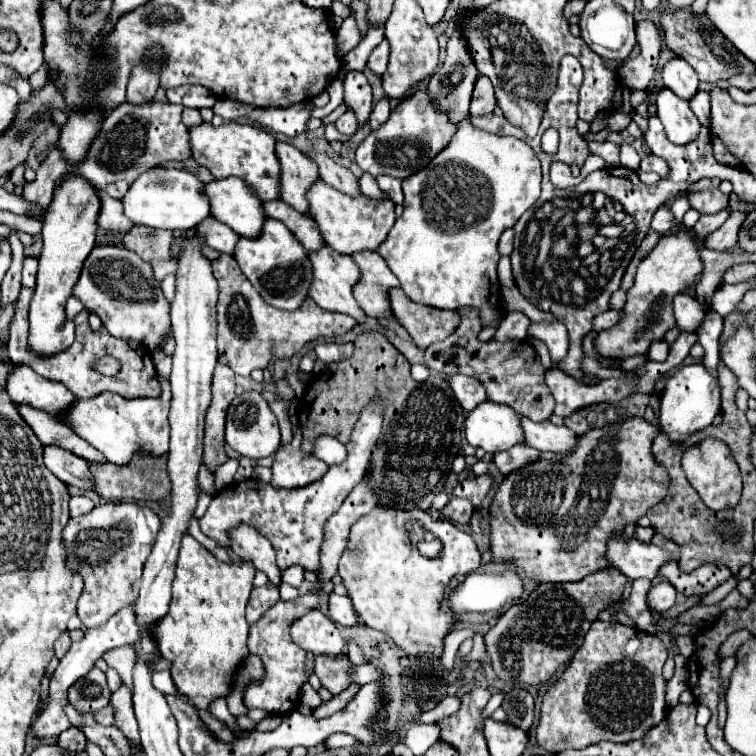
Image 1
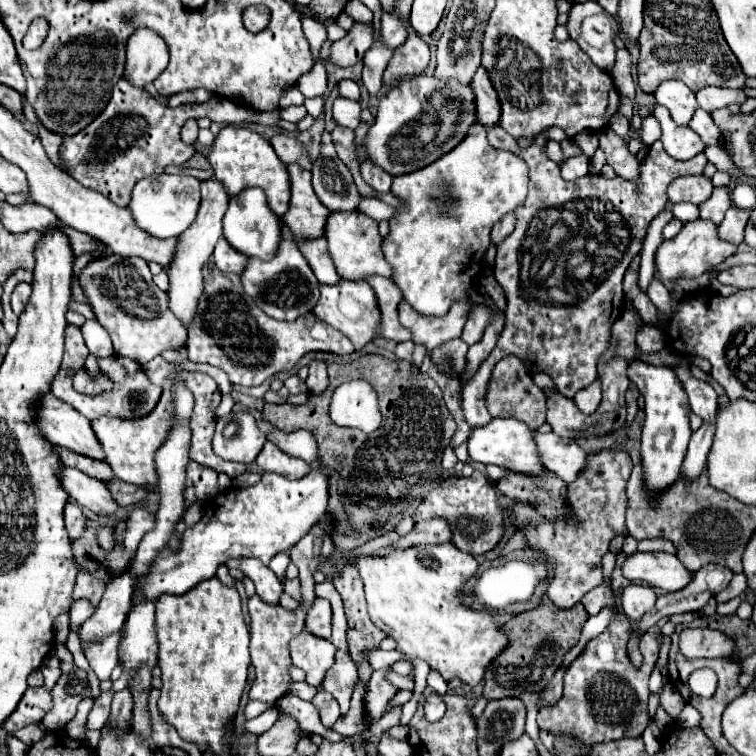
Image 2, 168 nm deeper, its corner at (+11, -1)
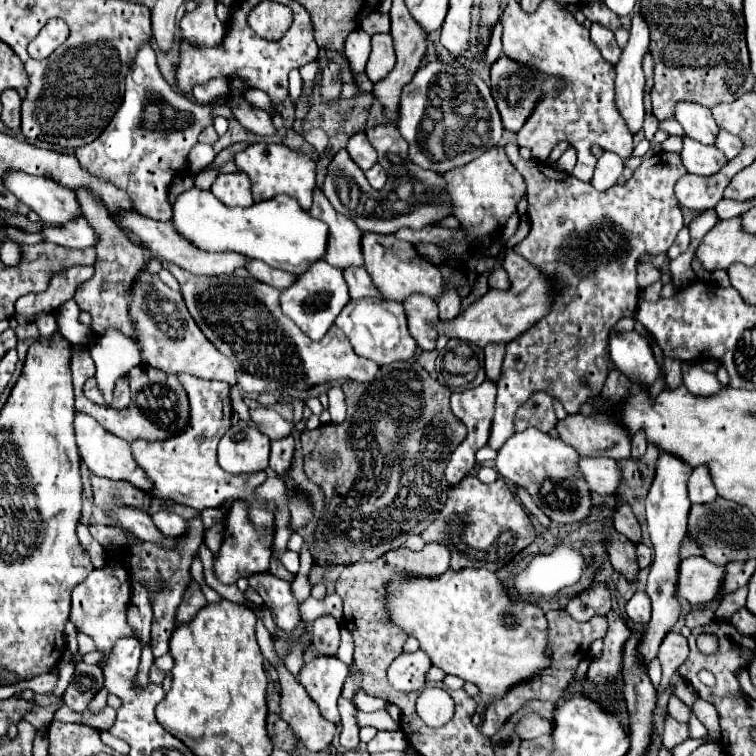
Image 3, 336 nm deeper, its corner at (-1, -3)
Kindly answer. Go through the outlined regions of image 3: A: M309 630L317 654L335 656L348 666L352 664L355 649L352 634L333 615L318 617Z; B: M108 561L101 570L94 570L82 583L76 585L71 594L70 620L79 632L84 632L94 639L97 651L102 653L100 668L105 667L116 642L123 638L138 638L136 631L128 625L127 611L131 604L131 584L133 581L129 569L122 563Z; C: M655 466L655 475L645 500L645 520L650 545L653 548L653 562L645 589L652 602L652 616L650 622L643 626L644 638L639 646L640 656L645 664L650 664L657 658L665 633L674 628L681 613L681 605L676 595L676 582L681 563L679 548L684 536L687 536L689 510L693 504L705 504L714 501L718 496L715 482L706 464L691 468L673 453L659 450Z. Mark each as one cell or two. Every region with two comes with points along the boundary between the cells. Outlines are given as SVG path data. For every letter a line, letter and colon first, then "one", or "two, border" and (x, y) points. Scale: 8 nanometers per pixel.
A: two, border (342, 625), (340, 627), (340, 642), (335, 656)
B: one
C: two, border (693, 468), (686, 486), (687, 496), (692, 504)

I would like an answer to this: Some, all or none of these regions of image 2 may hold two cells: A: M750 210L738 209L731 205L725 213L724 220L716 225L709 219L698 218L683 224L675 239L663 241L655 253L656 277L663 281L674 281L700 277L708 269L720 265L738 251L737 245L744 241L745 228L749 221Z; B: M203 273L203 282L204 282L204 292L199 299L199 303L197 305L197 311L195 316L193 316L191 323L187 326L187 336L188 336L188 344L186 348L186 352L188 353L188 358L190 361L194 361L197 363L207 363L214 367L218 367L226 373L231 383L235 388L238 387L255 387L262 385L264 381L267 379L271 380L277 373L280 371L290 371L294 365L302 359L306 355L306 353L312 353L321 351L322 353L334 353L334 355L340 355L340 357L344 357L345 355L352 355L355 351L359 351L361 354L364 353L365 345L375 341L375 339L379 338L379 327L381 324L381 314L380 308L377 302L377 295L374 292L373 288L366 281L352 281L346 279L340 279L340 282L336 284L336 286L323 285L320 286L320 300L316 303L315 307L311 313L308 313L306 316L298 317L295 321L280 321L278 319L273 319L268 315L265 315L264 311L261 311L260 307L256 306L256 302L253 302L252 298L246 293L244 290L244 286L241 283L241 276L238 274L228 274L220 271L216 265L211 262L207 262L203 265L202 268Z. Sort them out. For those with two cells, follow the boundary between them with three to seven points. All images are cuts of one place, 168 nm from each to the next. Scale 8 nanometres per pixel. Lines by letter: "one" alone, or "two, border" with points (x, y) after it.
A: two, border (717, 225), (717, 233), (736, 246)
B: two, border (312, 312), (317, 318), (339, 330), (355, 350)

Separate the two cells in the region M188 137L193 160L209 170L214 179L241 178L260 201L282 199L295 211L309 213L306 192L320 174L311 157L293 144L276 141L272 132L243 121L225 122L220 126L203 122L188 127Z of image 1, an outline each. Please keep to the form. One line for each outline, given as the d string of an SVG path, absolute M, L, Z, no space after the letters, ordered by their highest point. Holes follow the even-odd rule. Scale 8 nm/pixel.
M230 121L220 126L208 122L188 127L188 137L193 160L209 170L214 179L241 178L260 201L280 199L280 164L275 154L274 134L248 122Z
M276 141L275 154L280 164L280 199L295 211L309 213L306 192L320 177L316 163L302 150L287 142Z

